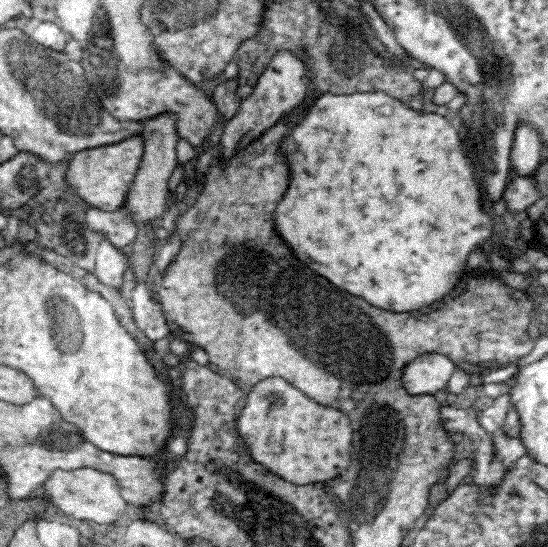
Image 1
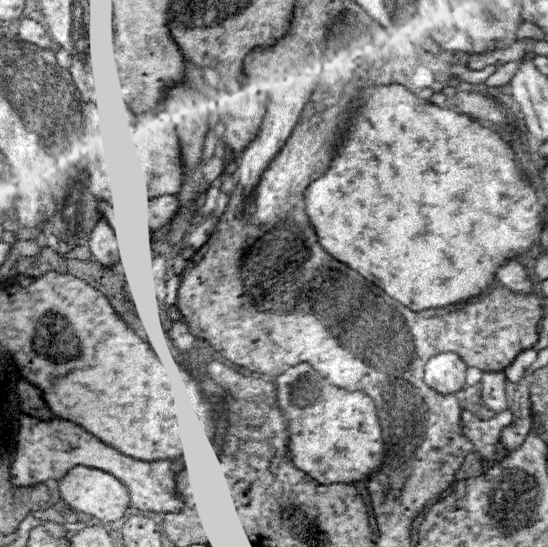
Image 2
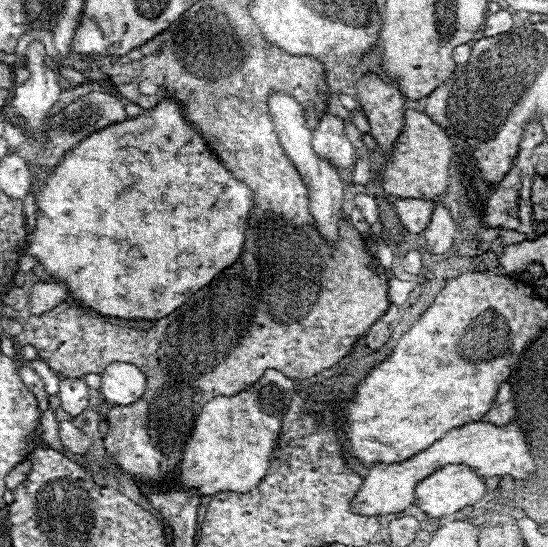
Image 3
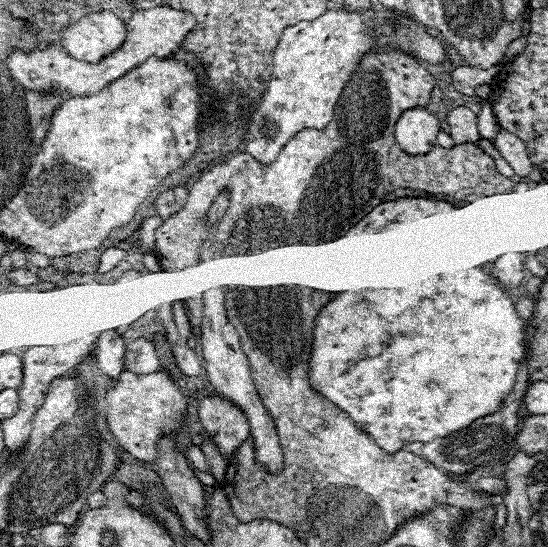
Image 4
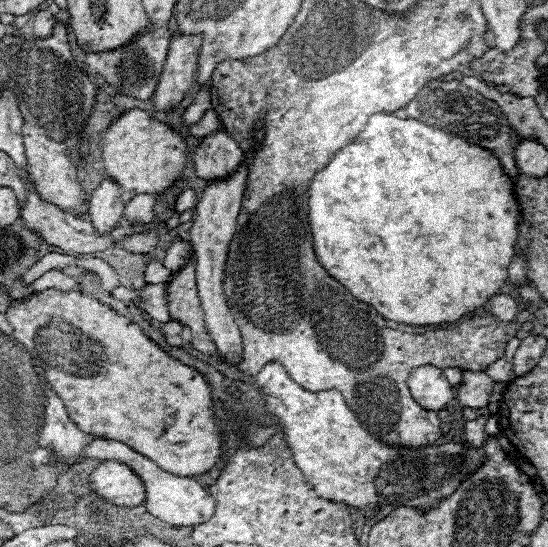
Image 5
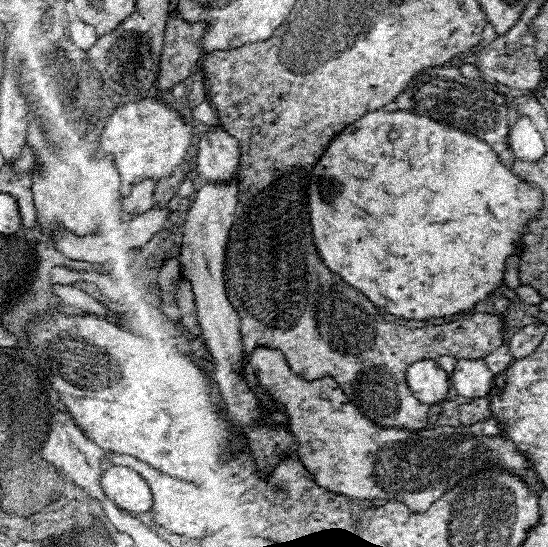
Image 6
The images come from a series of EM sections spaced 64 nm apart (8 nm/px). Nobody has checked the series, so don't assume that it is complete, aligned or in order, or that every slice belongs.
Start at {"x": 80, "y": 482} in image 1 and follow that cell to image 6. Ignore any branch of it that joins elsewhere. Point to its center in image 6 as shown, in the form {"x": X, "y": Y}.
{"x": 131, "y": 492}

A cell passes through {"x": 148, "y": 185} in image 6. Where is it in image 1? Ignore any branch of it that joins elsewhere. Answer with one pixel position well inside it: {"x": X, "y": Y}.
{"x": 115, "y": 226}

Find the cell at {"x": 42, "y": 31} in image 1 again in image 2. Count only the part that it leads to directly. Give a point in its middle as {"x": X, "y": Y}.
{"x": 32, "y": 32}

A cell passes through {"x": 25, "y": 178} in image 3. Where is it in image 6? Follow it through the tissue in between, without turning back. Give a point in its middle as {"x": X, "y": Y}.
{"x": 527, "y": 144}

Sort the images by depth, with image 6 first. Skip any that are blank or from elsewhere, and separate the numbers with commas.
6, 5, 4, 3, 2, 1

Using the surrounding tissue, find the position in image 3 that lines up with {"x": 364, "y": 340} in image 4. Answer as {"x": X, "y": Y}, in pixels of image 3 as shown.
{"x": 189, "y": 235}

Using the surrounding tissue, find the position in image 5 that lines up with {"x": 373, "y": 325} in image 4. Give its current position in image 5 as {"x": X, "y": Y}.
{"x": 366, "y": 249}

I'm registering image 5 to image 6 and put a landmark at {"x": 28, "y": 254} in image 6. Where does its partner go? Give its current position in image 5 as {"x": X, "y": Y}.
{"x": 24, "y": 245}

